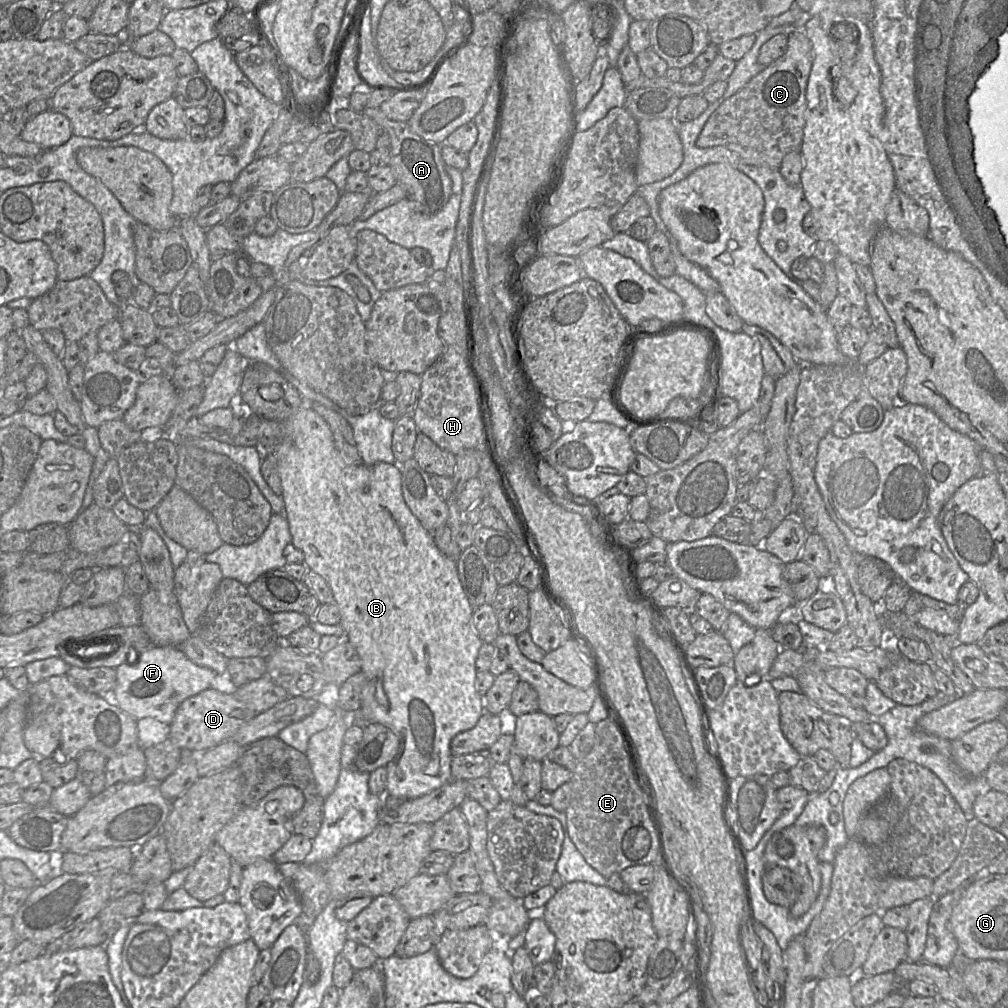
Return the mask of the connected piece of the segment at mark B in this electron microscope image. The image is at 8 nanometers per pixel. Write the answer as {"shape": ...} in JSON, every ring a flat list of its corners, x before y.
{"shape":[[307,404,292,417,283,421,285,437,275,446,270,446,277,457,278,473,282,485,282,498,285,505,286,518,292,536,292,544,304,554,304,564,309,570,322,576,330,586,335,602,341,613,340,625,344,629,344,640,348,640,357,650,361,661,361,670,368,682,362,693,359,720,366,723,380,723,390,728,400,739,397,755,387,765,386,795,399,799,414,799,426,795,453,780,451,774,452,754,451,740,458,733,472,729,484,710,484,698,475,688,477,674,476,659,482,645,473,625,473,608,461,585,457,561,445,556,436,546,433,533,420,523,406,504,402,493,402,475,399,465,378,462,372,465,348,464,336,449,329,424]]}

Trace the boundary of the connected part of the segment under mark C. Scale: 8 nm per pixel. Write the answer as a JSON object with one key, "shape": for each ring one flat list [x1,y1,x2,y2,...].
{"shape":[[803,30,788,35,786,52,753,77,742,89,726,99,709,117,700,132,696,146,723,146,736,153,746,164,778,170,783,157,801,147,806,125,806,88,813,62,812,44]]}

